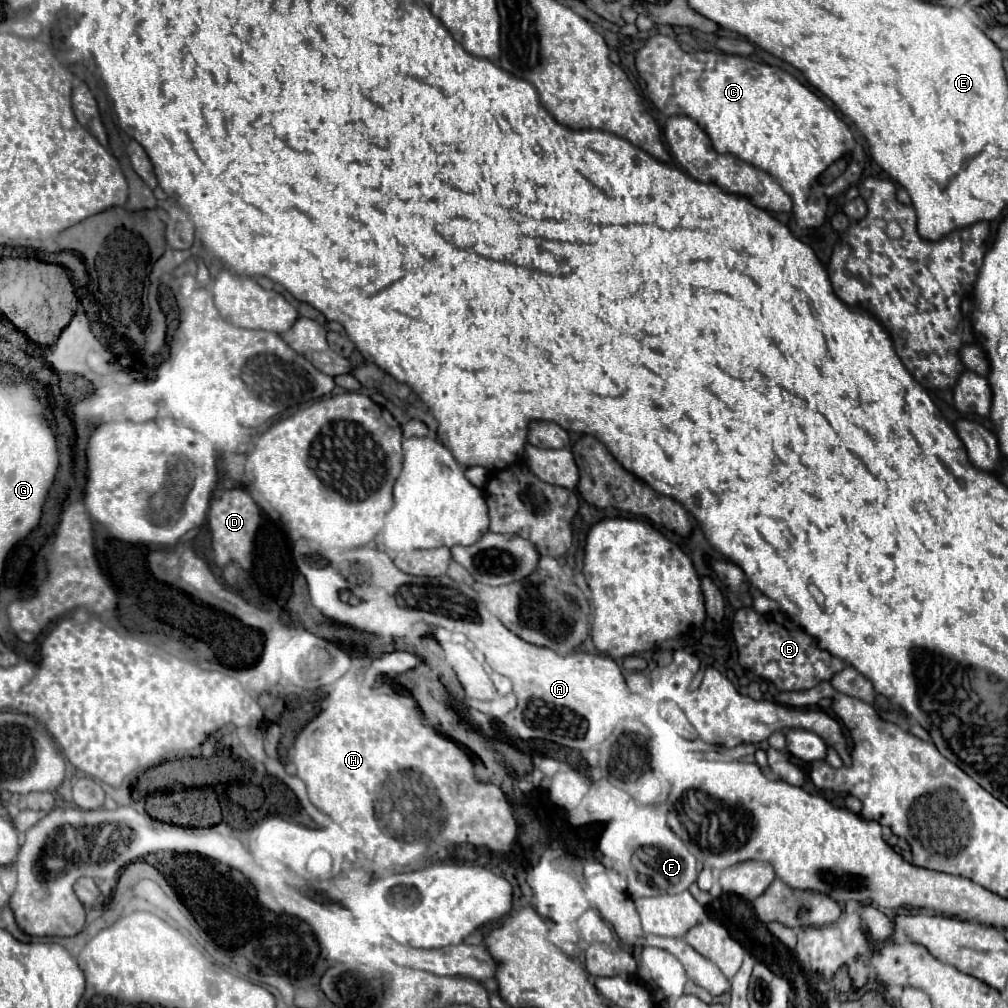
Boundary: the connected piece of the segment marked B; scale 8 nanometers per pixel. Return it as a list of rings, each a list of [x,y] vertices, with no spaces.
[[[741,607],[733,619],[733,639],[739,653],[739,665],[771,681],[779,691],[805,691],[821,681],[829,681],[845,663],[817,647],[817,639],[791,623],[775,625],[773,615],[761,615],[751,607]]]

